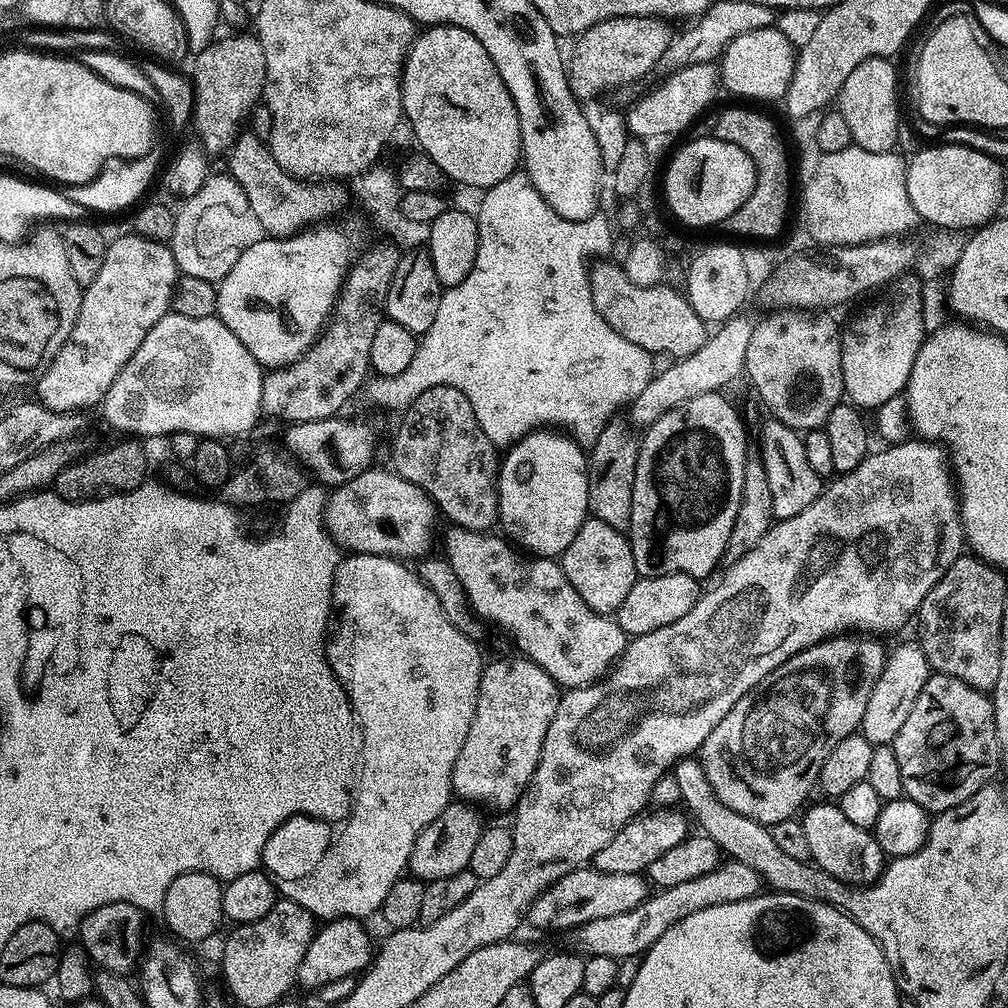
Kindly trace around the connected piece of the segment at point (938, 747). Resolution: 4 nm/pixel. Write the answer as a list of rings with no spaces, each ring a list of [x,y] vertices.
[[[929,676],[906,722],[902,722],[902,730],[898,730],[892,739],[891,746],[894,754],[898,754],[898,766],[902,770],[902,786],[907,799],[922,806],[929,814],[945,812],[958,806],[958,802],[966,802],[966,798],[970,798],[970,794],[978,791],[983,784],[989,783],[1000,768],[1002,749],[998,742],[998,730],[994,730],[994,706],[989,693],[980,692],[953,676]]]

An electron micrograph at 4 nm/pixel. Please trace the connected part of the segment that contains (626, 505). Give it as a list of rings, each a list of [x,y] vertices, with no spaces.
[[[616,414],[606,422],[602,434],[590,446],[588,461],[588,510],[595,519],[627,530],[634,502],[634,470],[638,470],[641,437],[637,429]]]

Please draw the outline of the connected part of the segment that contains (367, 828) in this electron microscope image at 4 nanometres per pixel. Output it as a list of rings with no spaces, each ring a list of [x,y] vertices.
[[[348,554],[343,557],[334,574],[334,586],[332,587],[332,606],[334,609],[334,623],[331,625],[328,639],[328,661],[332,667],[332,673],[342,682],[342,686],[348,695],[348,701],[352,703],[352,711],[356,714],[356,722],[362,729],[363,751],[363,777],[360,790],[359,807],[354,814],[350,814],[350,822],[338,831],[339,841],[328,857],[322,858],[312,867],[306,878],[298,878],[294,882],[280,884],[279,895],[285,900],[298,902],[314,918],[327,922],[330,920],[360,920],[371,912],[379,913],[383,906],[383,899],[394,886],[396,880],[405,875],[412,859],[414,842],[418,842],[418,834],[446,810],[446,806],[453,803],[452,775],[454,774],[454,762],[458,762],[458,753],[466,742],[466,734],[470,734],[470,722],[474,722],[474,710],[480,693],[480,673],[484,671],[485,661],[480,660],[480,648],[471,640],[468,632],[458,630],[446,618],[438,598],[434,598],[434,592],[427,588],[415,571],[407,568],[407,563],[390,556],[375,556],[374,554]]]

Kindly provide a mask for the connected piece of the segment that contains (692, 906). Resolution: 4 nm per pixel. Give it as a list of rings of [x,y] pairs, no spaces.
[[[725,859],[717,863],[716,868],[708,874],[690,878],[690,882],[682,882],[679,886],[659,889],[626,914],[614,914],[611,918],[594,918],[594,922],[581,924],[578,935],[584,943],[585,953],[614,958],[619,962],[627,956],[640,956],[647,952],[654,942],[658,942],[658,938],[662,938],[662,934],[666,934],[666,930],[670,930],[670,926],[682,922],[698,910],[722,906],[726,902],[742,902],[751,896],[761,895],[761,892],[762,879],[759,873],[746,866],[746,862]]]

